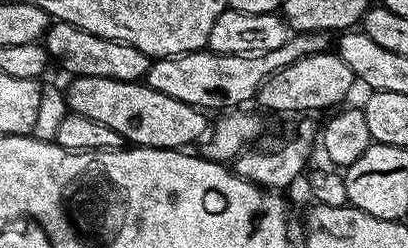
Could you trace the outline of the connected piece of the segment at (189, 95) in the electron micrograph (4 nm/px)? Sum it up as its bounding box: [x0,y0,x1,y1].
[145,33,328,112]

